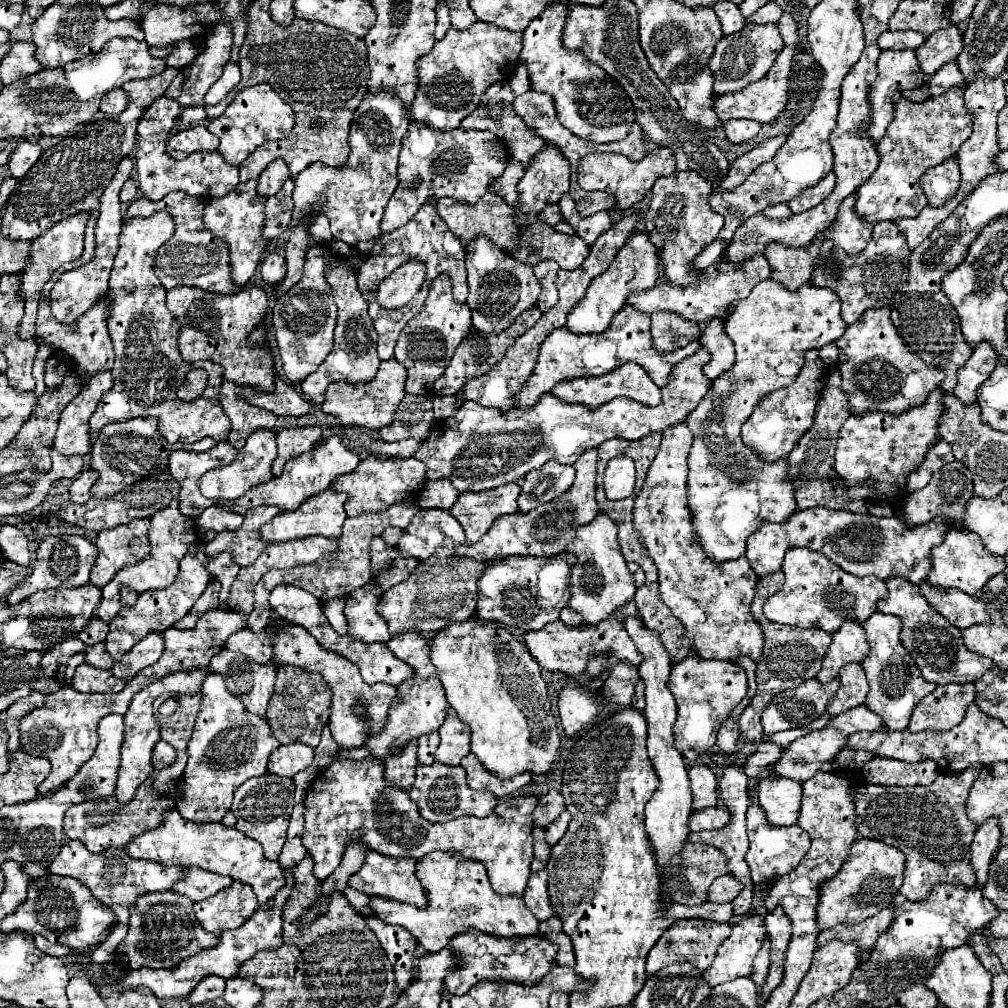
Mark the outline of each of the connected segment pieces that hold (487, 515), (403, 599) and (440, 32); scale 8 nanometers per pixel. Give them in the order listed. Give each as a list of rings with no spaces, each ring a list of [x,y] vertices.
[[[505,484],[493,490],[485,490],[485,492],[465,492],[457,498],[451,514],[459,520],[459,524],[465,528],[465,536],[467,542],[477,542],[493,524],[495,518],[503,516],[503,514],[515,514],[517,512],[517,496],[519,496],[521,488],[517,484]]]
[[[447,540],[441,548],[435,550],[433,556],[429,556],[427,560],[421,560],[415,570],[409,574],[409,580],[403,580],[399,584],[395,584],[393,588],[389,588],[383,596],[381,602],[377,606],[377,612],[387,620],[389,624],[389,632],[391,636],[403,634],[407,630],[419,630],[419,632],[439,632],[445,626],[453,624],[453,622],[465,622],[475,614],[477,608],[477,580],[481,578],[483,570],[487,568],[487,562],[477,562],[473,558],[467,556],[459,556],[455,552],[455,542]]]
[[[441,2],[437,6],[437,30],[435,30],[435,38],[443,40],[447,30],[451,28],[451,16],[449,16],[449,6],[445,2]]]

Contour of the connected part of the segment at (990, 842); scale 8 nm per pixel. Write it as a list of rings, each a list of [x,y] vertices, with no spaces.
[[[989,818],[987,822],[983,822],[973,838],[971,864],[975,868],[975,876],[979,884],[985,884],[989,864],[993,860],[995,850],[999,848],[999,838],[1001,838],[1001,824],[997,818]]]

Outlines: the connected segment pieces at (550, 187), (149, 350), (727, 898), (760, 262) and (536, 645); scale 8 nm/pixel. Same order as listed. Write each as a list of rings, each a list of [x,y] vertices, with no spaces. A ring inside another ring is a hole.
[[[555,146],[543,150],[531,162],[529,170],[525,170],[525,176],[521,178],[517,190],[519,190],[519,208],[515,210],[515,214],[517,214],[515,218],[519,224],[519,244],[509,252],[509,256],[513,256],[515,260],[519,260],[523,264],[531,264],[531,266],[535,266],[541,260],[555,260],[559,264],[559,268],[563,268],[563,270],[579,268],[583,264],[583,260],[589,256],[591,248],[581,238],[571,238],[567,234],[561,234],[553,226],[539,220],[541,210],[547,204],[557,204],[561,200],[561,194],[565,194],[569,190],[569,162],[561,154],[561,150]]]
[[[155,212],[147,218],[131,218],[123,224],[119,234],[119,252],[109,278],[111,314],[109,334],[115,344],[113,380],[115,386],[103,394],[95,414],[89,420],[91,432],[99,432],[103,426],[129,420],[137,416],[159,418],[161,434],[167,442],[197,442],[201,438],[213,438],[223,442],[229,436],[231,422],[225,416],[219,402],[219,388],[223,384],[223,370],[213,362],[201,362],[201,368],[209,372],[209,384],[203,396],[183,402],[177,398],[177,388],[193,368],[179,354],[179,322],[165,304],[167,290],[161,286],[153,272],[153,258],[157,250],[173,236],[175,222],[167,212]]]
[[[721,876],[711,884],[709,900],[711,902],[733,902],[741,890],[743,890],[743,884],[737,878]]]
[[[723,254],[713,266],[703,270],[703,274],[697,278],[695,284],[683,288],[683,286],[675,286],[671,282],[663,282],[659,286],[653,286],[651,290],[633,290],[627,298],[627,304],[641,312],[647,312],[647,314],[653,314],[657,310],[677,312],[695,322],[711,320],[715,316],[729,318],[729,314],[735,310],[737,302],[741,298],[747,298],[749,292],[767,278],[769,278],[769,264],[765,262],[763,254],[755,254],[749,260],[745,260],[743,264],[735,264]]]
[[[629,600],[625,606],[621,606],[617,612],[613,612],[607,620],[595,624],[595,626],[565,626],[561,620],[559,622],[551,622],[547,624],[543,630],[537,632],[525,632],[525,646],[529,648],[529,652],[533,654],[533,658],[541,664],[543,670],[547,672],[561,672],[567,678],[575,678],[581,686],[589,688],[589,690],[599,690],[605,680],[609,678],[613,666],[617,662],[627,662],[629,666],[639,666],[643,662],[641,654],[637,652],[637,648],[633,646],[633,640],[629,638],[627,630],[625,630],[625,620],[629,616],[635,616],[637,608],[635,602]],[[593,656],[607,656],[607,664],[605,670],[599,676],[587,676],[587,664],[589,658]]]

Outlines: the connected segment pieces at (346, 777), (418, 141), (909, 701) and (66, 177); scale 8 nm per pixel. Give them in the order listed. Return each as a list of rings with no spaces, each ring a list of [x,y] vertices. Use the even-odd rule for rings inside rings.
[[[367,756],[363,760],[335,760],[331,766],[323,768],[305,798],[305,832],[303,832],[303,844],[309,854],[313,854],[315,860],[315,870],[313,874],[319,880],[325,880],[329,874],[335,872],[337,864],[343,858],[345,846],[349,842],[363,842],[371,850],[379,850],[385,856],[391,858],[415,858],[419,860],[421,856],[433,852],[433,850],[443,850],[443,852],[461,852],[465,858],[473,858],[485,864],[491,886],[499,894],[517,894],[521,896],[525,892],[525,882],[529,880],[529,866],[533,858],[533,806],[537,804],[535,796],[519,796],[519,798],[507,798],[497,804],[493,814],[485,818],[457,818],[447,824],[431,824],[425,822],[425,818],[419,816],[417,804],[411,800],[411,796],[401,790],[395,784],[389,784],[385,780],[385,766],[381,764],[379,758]],[[377,810],[387,810],[383,820],[377,826]]]
[[[411,122],[403,136],[399,154],[399,184],[385,206],[381,232],[387,234],[405,226],[431,198],[449,196],[459,202],[477,202],[481,194],[485,194],[489,182],[503,174],[507,156],[509,152],[503,140],[499,140],[495,134],[489,134],[487,130],[477,132],[457,128],[453,132],[441,132],[421,122]]]
[[[875,612],[863,624],[863,630],[865,630],[867,640],[871,644],[869,656],[861,662],[865,676],[869,680],[869,688],[871,688],[869,694],[867,694],[865,706],[869,706],[873,712],[877,712],[885,720],[887,730],[905,730],[917,702],[921,698],[925,698],[929,692],[933,692],[935,686],[929,684],[921,676],[917,664],[913,662],[909,652],[901,646],[901,638],[899,638],[901,620],[897,616]]]
[[[167,68],[163,74],[149,80],[131,80],[121,86],[129,96],[129,106],[119,114],[107,120],[91,122],[79,128],[73,136],[63,138],[53,148],[45,150],[37,166],[25,174],[15,186],[15,192],[5,204],[1,232],[5,238],[13,240],[35,240],[51,230],[57,222],[75,216],[79,212],[89,212],[89,224],[93,226],[99,218],[99,198],[109,186],[115,168],[121,158],[129,156],[135,144],[135,130],[143,112],[151,106],[153,100],[165,94],[171,80],[177,76],[175,68]]]

